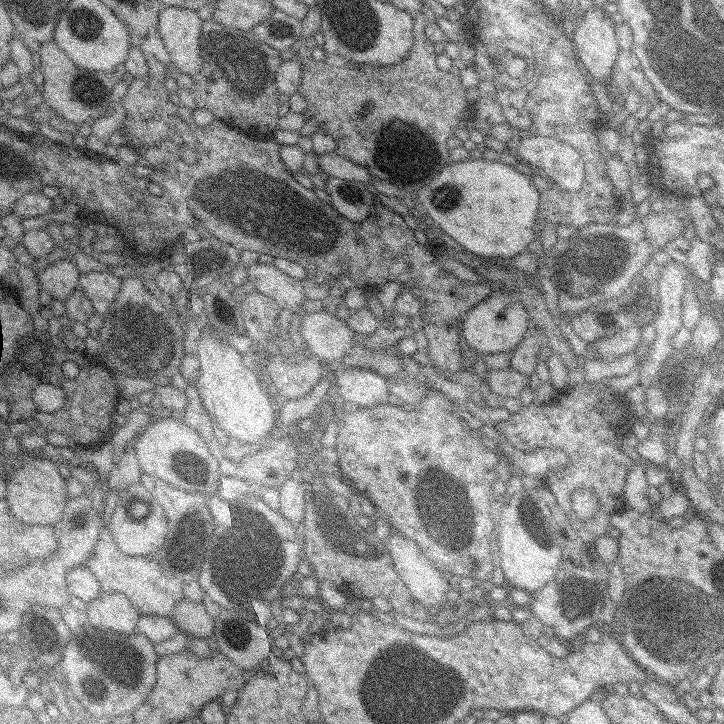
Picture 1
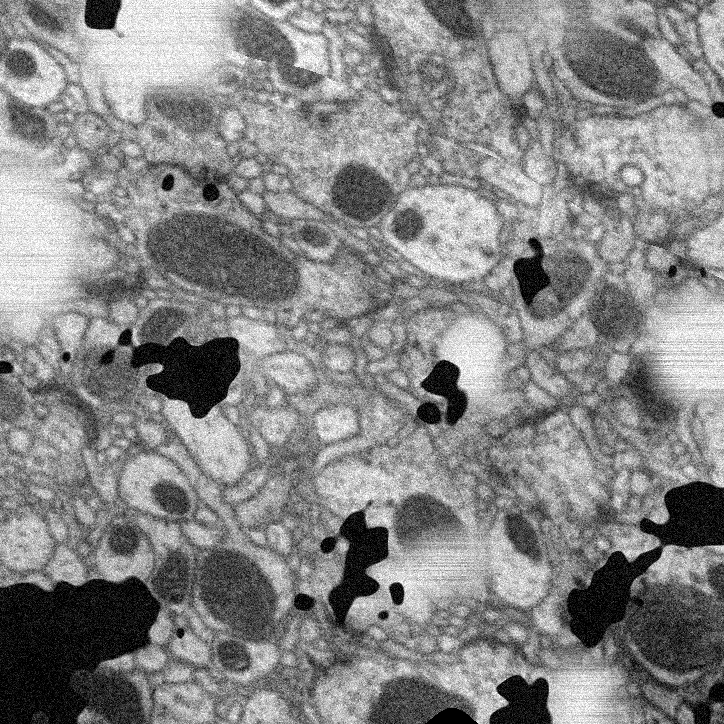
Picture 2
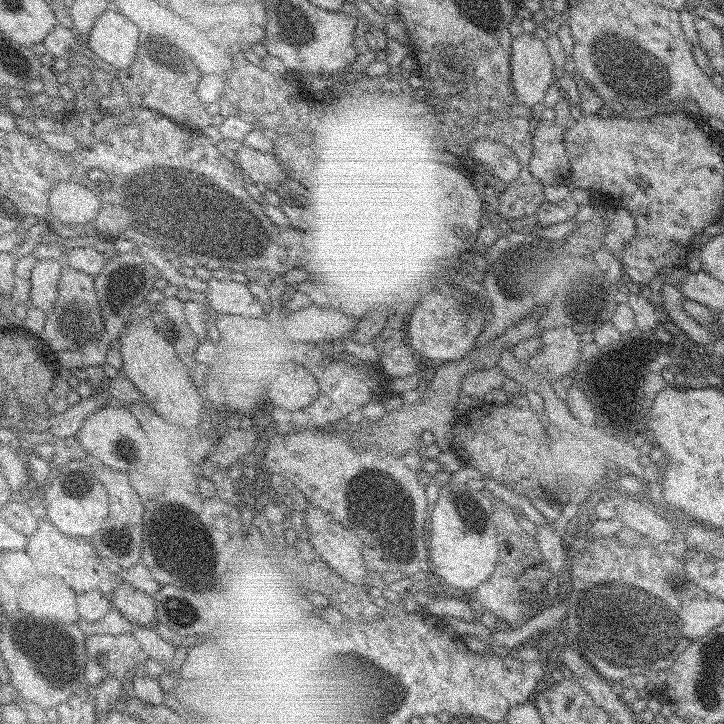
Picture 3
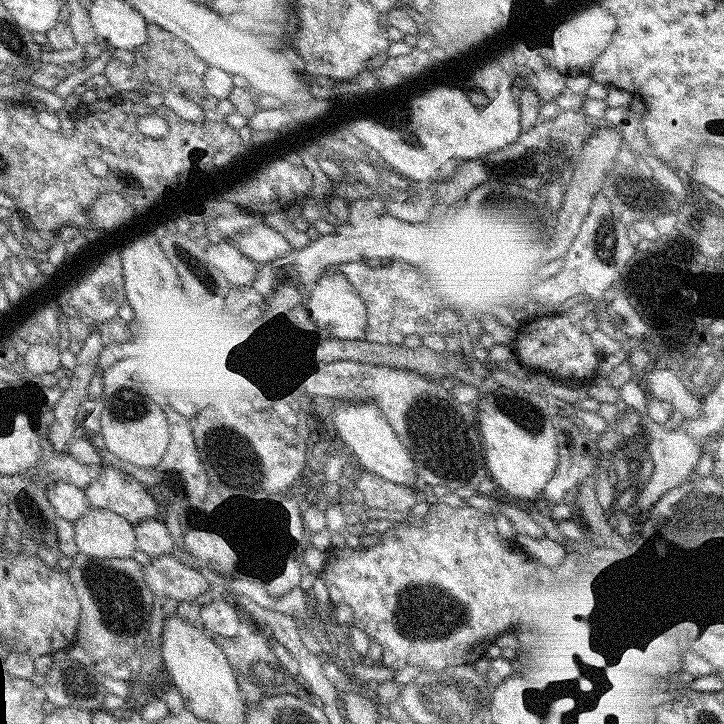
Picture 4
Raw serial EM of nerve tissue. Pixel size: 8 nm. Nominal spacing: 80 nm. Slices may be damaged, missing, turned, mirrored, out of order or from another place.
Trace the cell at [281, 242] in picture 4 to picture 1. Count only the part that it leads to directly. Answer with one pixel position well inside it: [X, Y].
[290, 293]

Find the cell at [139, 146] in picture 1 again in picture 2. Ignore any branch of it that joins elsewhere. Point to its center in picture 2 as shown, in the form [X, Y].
[92, 134]

